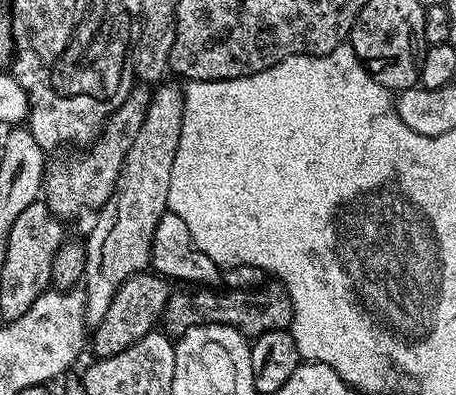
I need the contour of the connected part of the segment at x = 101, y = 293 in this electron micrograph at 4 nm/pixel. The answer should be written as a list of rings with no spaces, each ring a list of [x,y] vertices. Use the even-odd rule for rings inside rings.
[[[168,82],[153,90],[143,127],[135,136],[131,151],[124,158],[111,196],[98,210],[95,229],[85,240],[86,266],[83,277],[85,321],[97,325],[111,306],[115,292],[131,275],[150,265],[150,242],[169,202],[171,171],[182,132],[184,91]]]

